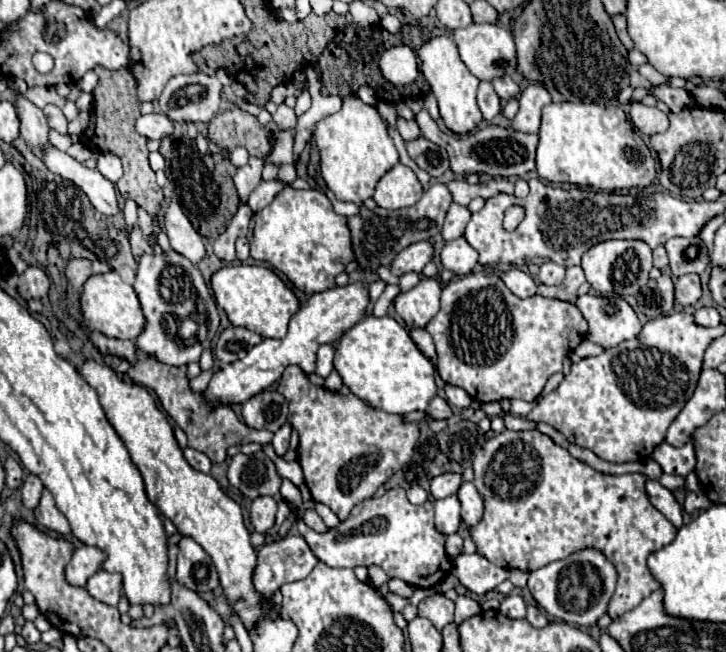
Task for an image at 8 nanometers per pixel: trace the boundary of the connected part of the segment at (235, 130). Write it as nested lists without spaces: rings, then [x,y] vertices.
[[[239,107],[217,113],[215,119],[211,119],[209,139],[225,153],[231,153],[235,147],[245,147],[249,155],[261,157],[271,149],[267,133],[257,117]]]

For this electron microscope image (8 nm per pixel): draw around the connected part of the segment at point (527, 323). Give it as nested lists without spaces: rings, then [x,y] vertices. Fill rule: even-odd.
[[[479,271],[465,277],[457,277],[443,287],[441,309],[427,323],[427,333],[433,337],[439,355],[439,375],[445,383],[465,389],[473,401],[489,403],[501,399],[523,399],[533,401],[541,393],[547,379],[561,371],[563,359],[583,341],[587,333],[587,321],[581,311],[567,301],[547,299],[533,295],[519,299],[511,295],[503,281],[493,271]]]

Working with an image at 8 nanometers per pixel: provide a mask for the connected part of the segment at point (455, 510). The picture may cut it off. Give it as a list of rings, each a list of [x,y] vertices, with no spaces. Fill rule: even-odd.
[[[449,495],[447,499],[435,501],[435,527],[443,535],[457,533],[457,527],[461,523],[461,507],[457,495]]]

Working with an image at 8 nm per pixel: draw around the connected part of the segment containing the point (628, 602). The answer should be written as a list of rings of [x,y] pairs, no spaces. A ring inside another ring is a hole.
[[[509,431],[491,437],[473,459],[475,479],[479,495],[485,501],[483,519],[469,529],[471,539],[477,545],[477,553],[487,557],[491,563],[505,569],[521,569],[535,571],[545,567],[551,561],[569,557],[579,549],[597,549],[601,551],[617,569],[617,587],[613,599],[607,605],[607,613],[611,619],[617,619],[631,607],[637,607],[647,595],[659,589],[659,583],[647,575],[647,555],[671,543],[677,535],[677,529],[669,519],[659,513],[647,497],[645,481],[647,477],[641,473],[627,475],[605,475],[595,471],[583,461],[577,461],[569,455],[567,449],[555,445],[547,435],[533,431]]]

